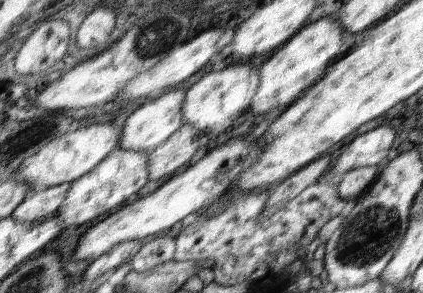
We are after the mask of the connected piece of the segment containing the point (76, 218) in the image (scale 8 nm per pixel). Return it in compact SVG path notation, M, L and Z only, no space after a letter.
M116 146L94 171L74 181L67 200L57 212L58 216L62 216L63 228L71 228L73 224L87 224L89 220L95 220L109 210L114 211L123 200L141 190L150 181L147 170L148 156L144 150L125 150Z

